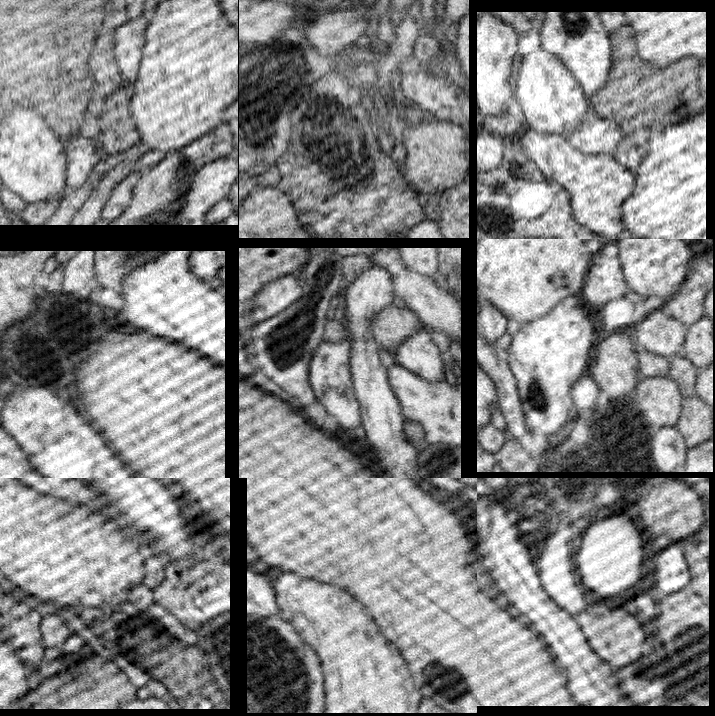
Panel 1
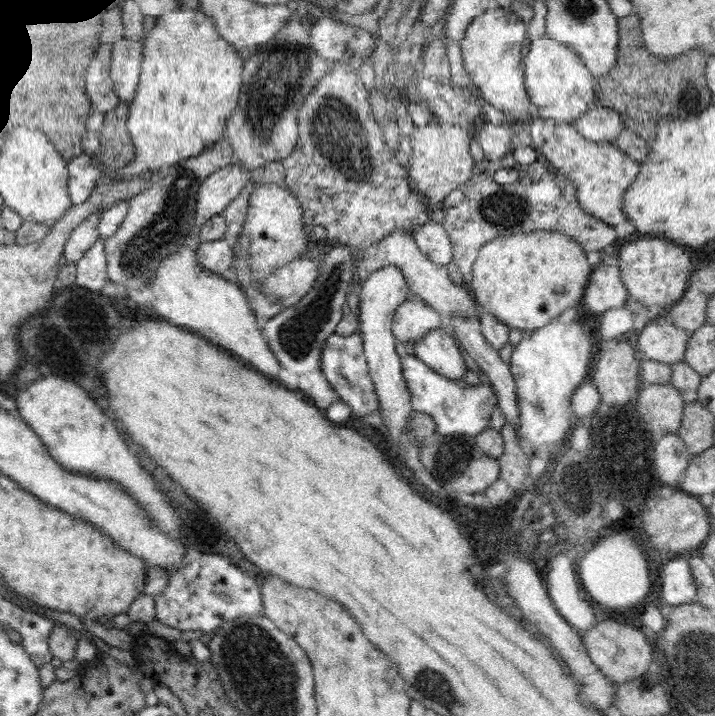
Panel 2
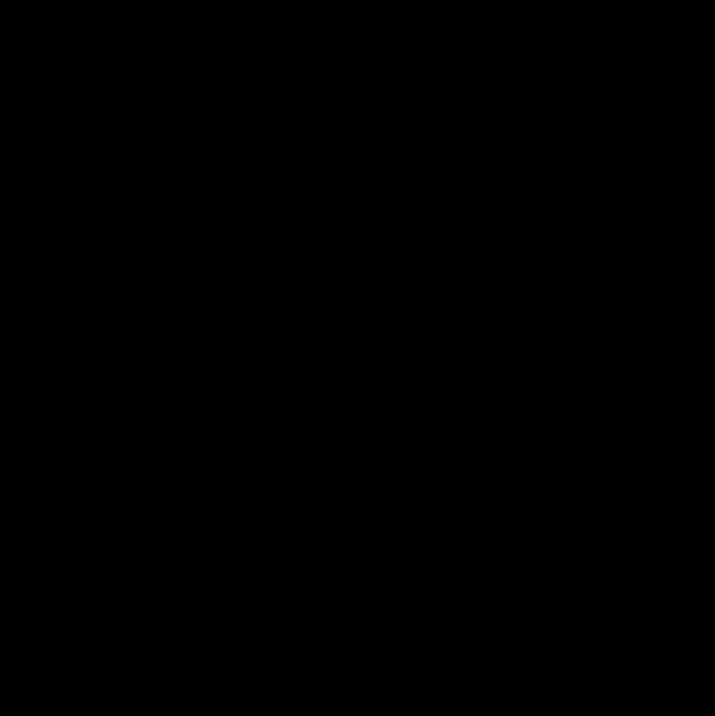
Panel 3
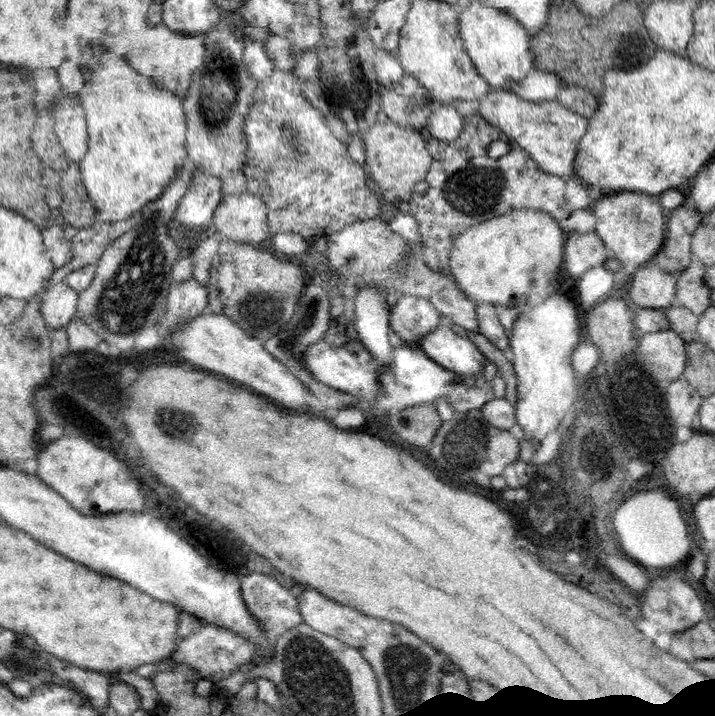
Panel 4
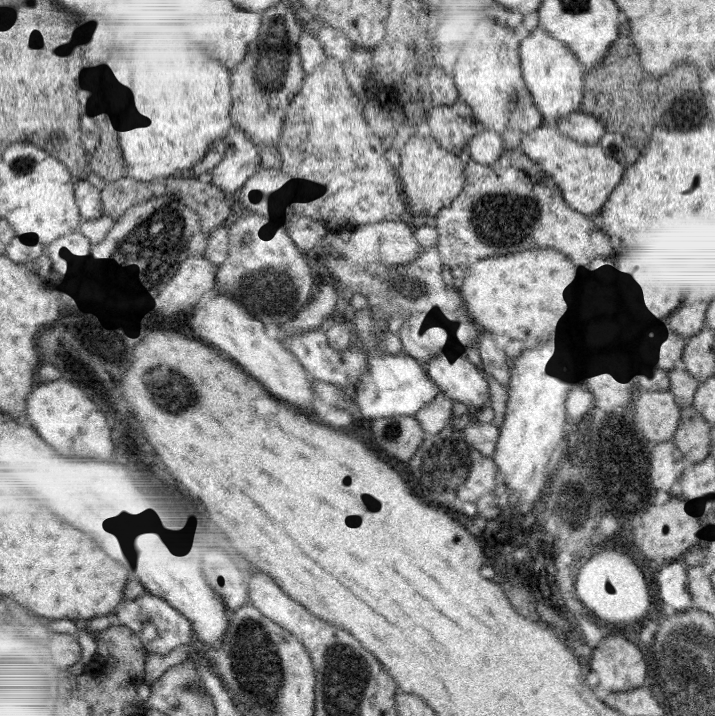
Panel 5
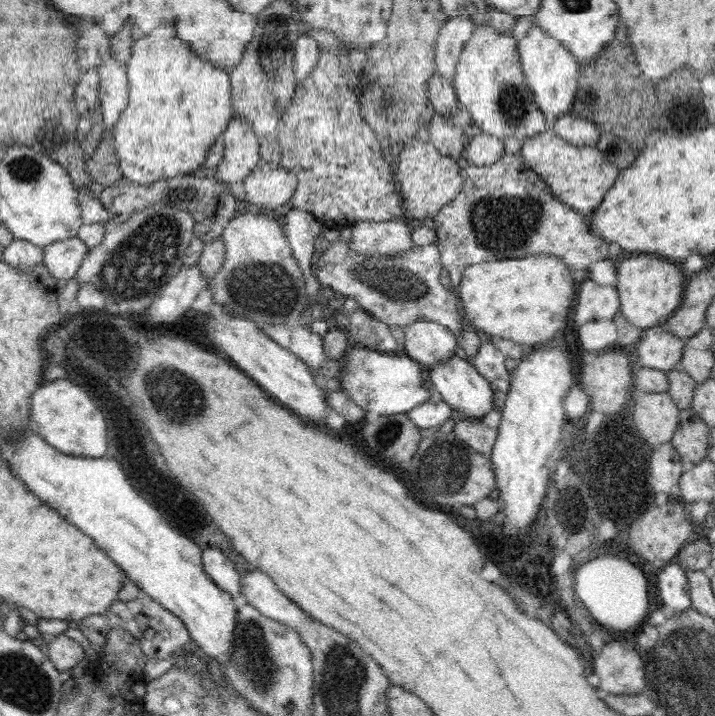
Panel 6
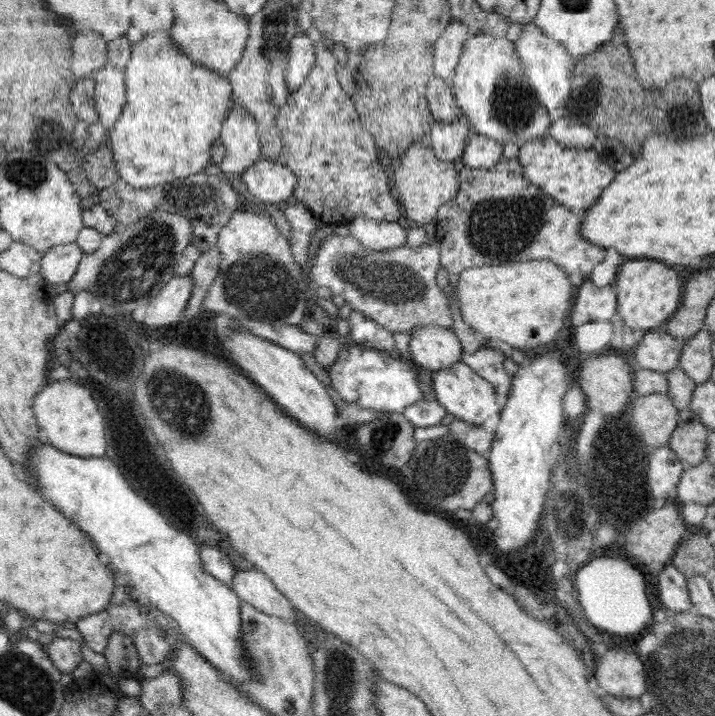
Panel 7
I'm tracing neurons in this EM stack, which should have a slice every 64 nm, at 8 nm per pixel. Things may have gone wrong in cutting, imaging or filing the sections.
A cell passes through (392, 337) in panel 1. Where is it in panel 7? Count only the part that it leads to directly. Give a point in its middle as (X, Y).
(433, 347)

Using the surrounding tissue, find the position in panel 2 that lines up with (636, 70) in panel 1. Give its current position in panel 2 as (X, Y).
(646, 58)

